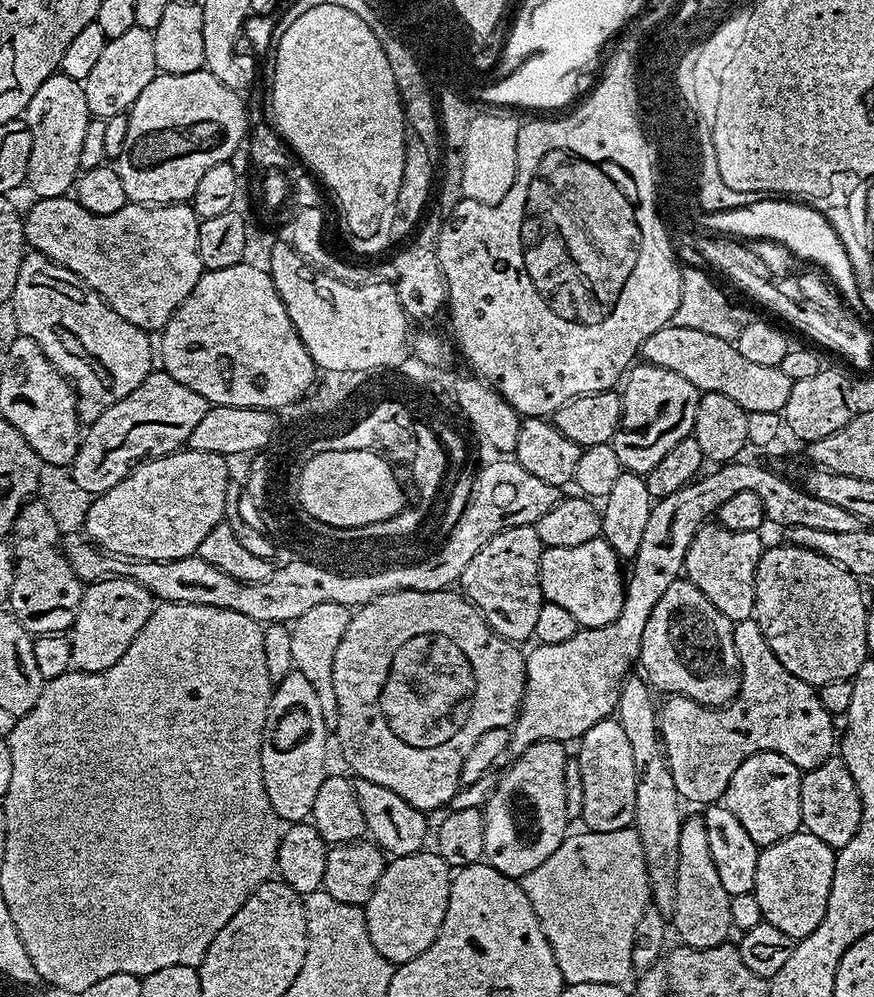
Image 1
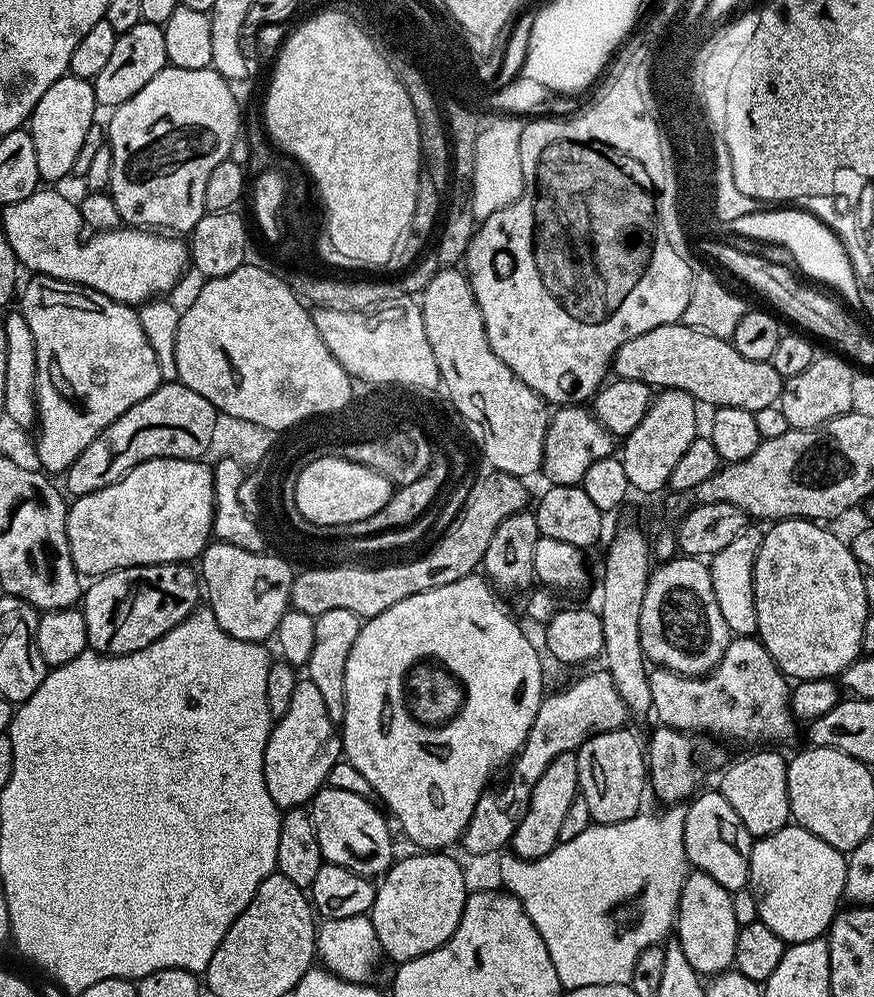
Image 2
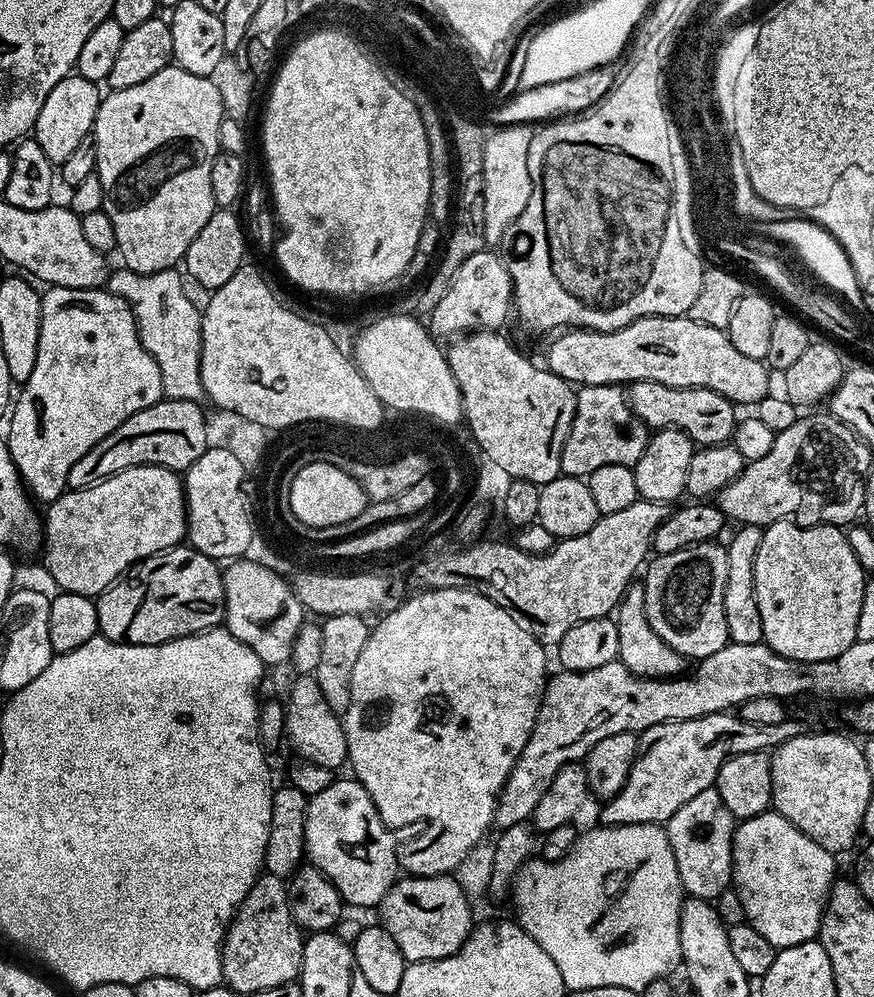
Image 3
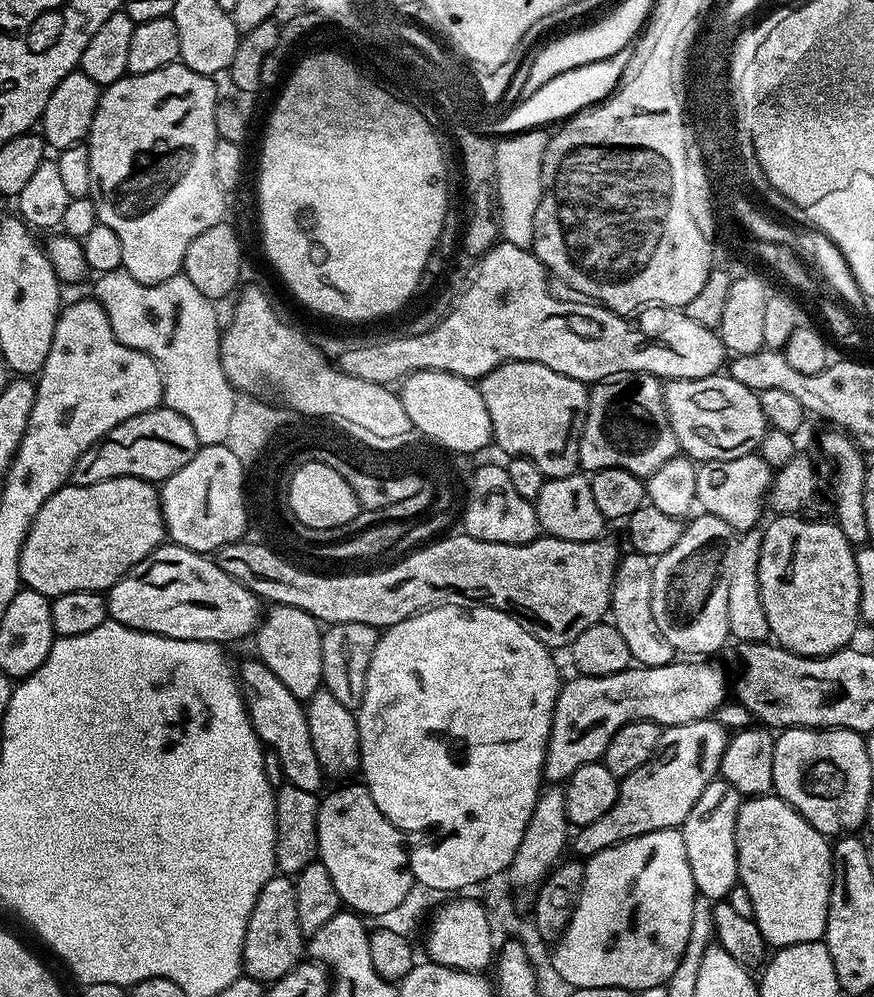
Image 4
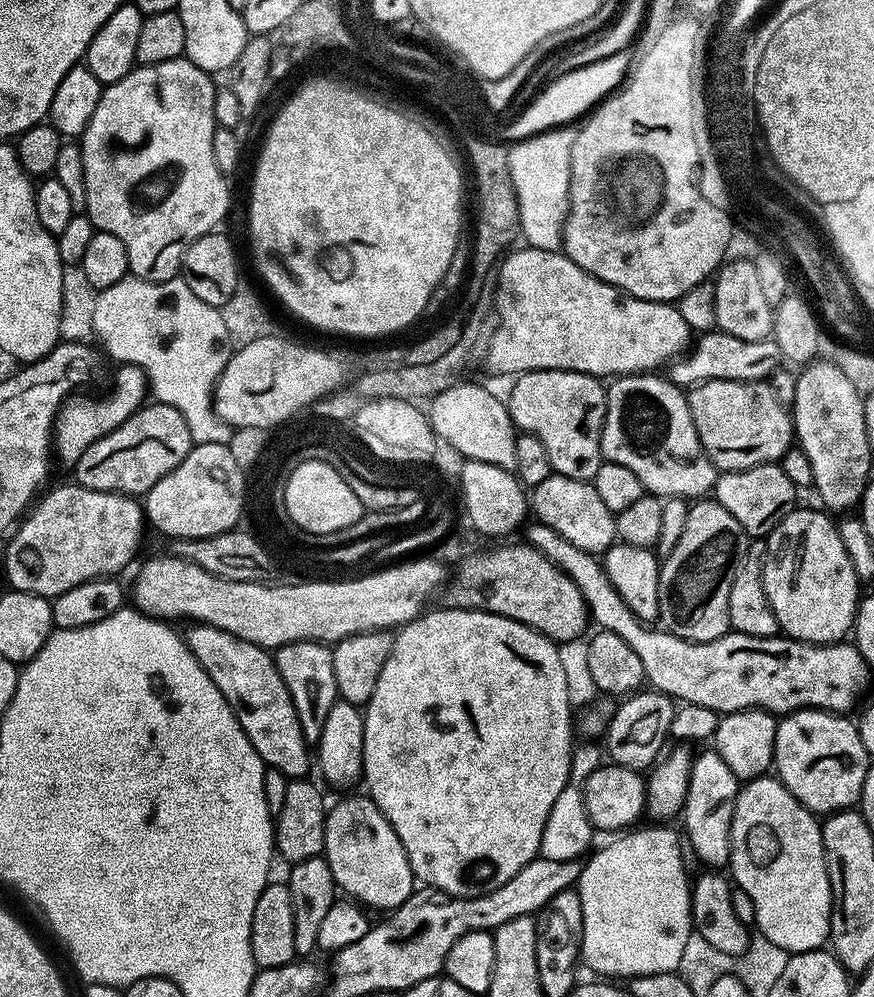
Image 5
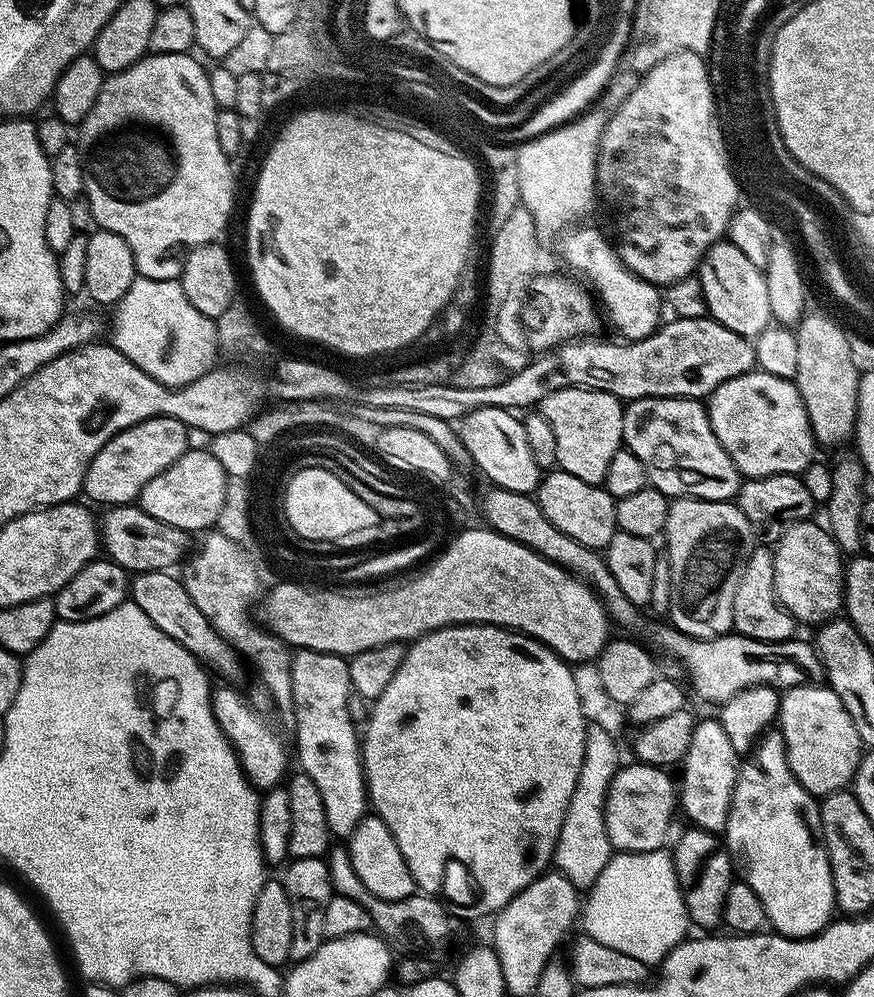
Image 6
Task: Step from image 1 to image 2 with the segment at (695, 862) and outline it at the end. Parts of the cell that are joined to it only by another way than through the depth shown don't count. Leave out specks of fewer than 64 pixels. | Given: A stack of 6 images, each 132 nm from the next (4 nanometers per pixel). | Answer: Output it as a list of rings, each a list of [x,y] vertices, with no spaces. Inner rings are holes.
[[[689,871],[680,891],[680,901],[676,907],[675,939],[682,946],[682,954],[690,961],[690,966],[701,977],[711,978],[718,972],[729,971],[736,959],[736,939],[742,925],[735,921],[732,893],[721,884],[714,882],[710,874]]]

